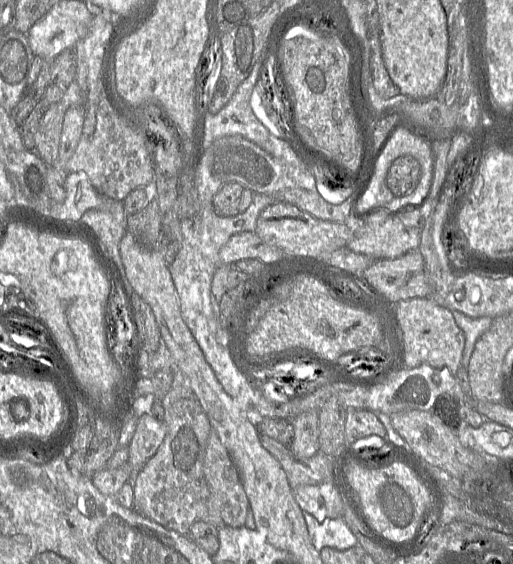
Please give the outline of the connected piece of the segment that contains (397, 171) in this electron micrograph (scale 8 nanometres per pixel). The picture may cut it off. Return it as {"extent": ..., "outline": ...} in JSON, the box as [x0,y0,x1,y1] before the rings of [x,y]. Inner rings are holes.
{"extent":[386,156,421,197],"outline":[[[399,156],[390,165],[386,185],[395,197],[411,194],[421,179],[421,166],[412,156]]]}

